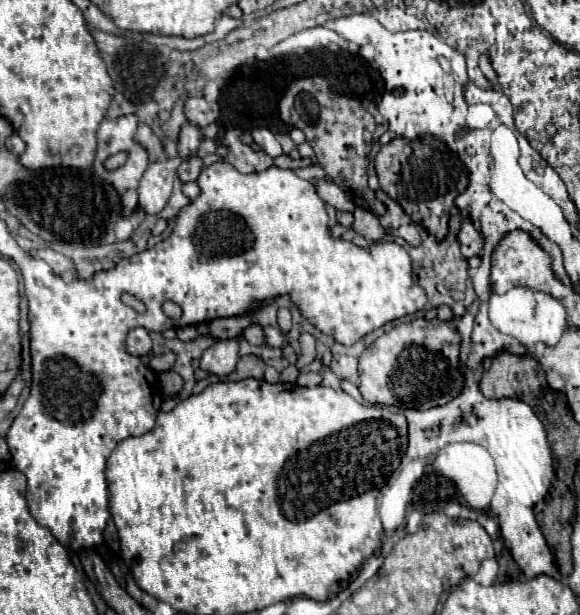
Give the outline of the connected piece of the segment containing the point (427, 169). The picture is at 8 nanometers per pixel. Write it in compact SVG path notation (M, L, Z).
M435 135L417 137L413 141L395 137L391 143L379 149L375 157L375 169L381 189L393 201L397 201L417 225L425 227L431 237L443 241L449 231L449 215L455 205L455 197L461 195L469 183L465 165L459 155Z

